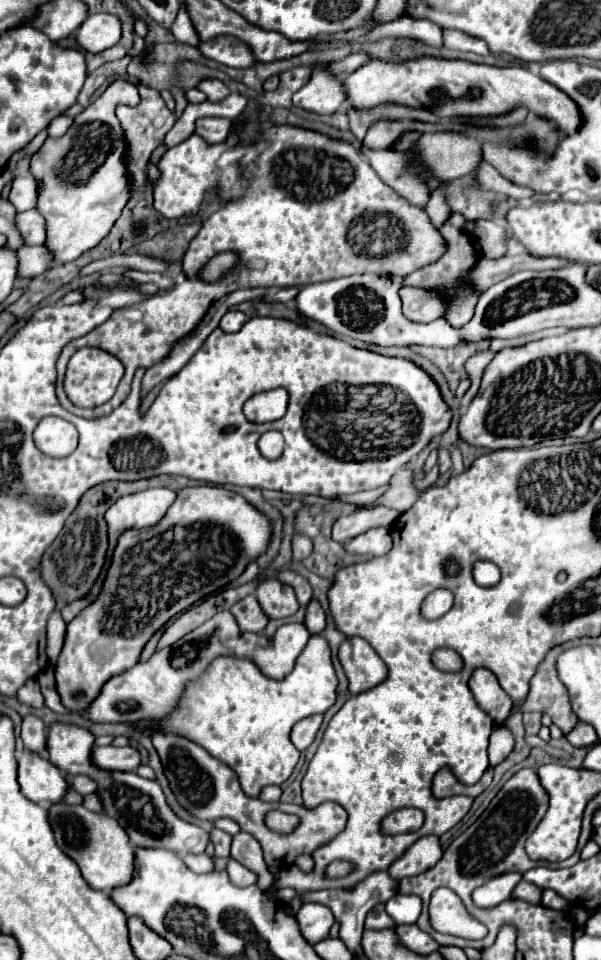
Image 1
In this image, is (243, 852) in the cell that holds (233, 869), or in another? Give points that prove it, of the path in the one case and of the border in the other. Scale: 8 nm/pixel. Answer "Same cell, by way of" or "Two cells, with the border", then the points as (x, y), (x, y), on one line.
Two cells, with the border (231, 857), (234, 860), (240, 862), (240, 864), (246, 866), (246, 868), (253, 870), (258, 875), (257, 885)

